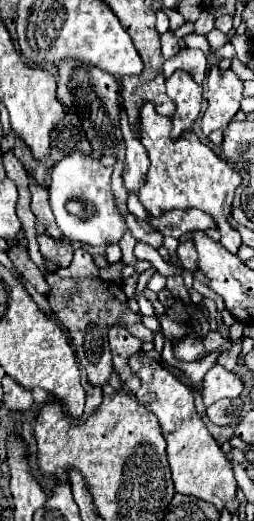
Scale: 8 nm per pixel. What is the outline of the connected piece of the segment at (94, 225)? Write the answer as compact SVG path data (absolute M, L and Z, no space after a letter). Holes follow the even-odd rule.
M74 151L54 165L50 173L50 187L48 187L50 199L48 201L56 217L56 223L66 239L80 243L80 245L92 245L92 247L104 247L104 245L112 245L120 241L120 237L126 231L126 223L114 205L114 197L110 189L110 175L112 175L110 167L104 167L98 159L92 159L90 155L82 151ZM70 201L80 203L78 211L66 209Z

